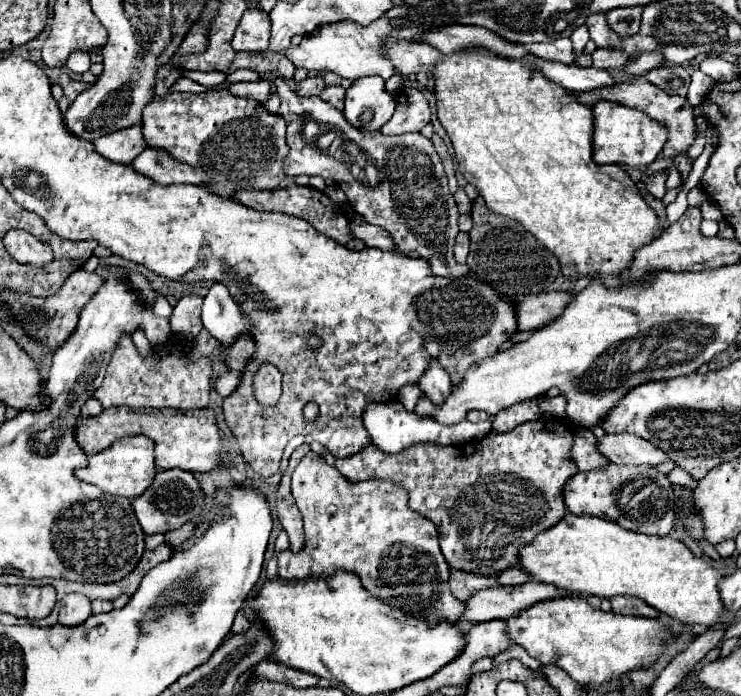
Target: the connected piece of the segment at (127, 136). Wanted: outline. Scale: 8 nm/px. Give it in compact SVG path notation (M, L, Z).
M131 125L127 129L103 135L93 143L97 153L115 163L131 163L147 147L141 135L141 125Z

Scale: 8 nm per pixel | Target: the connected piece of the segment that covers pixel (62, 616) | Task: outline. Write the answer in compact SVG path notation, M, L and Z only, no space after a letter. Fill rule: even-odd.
M69 593L59 603L59 623L61 625L79 625L91 617L91 601L79 593Z

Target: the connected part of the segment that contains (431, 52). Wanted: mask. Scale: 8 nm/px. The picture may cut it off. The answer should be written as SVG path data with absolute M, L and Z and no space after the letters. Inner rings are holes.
M387 41L387 57L391 57L391 63L401 75L431 75L435 61L441 59L441 53L431 45L419 41Z

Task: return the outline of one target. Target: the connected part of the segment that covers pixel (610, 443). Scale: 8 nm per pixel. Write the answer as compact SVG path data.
M605 433L601 439L597 439L597 445L599 453L603 453L603 457L607 457L611 463L659 465L663 461L669 461L661 449L655 449L655 445L631 433Z

